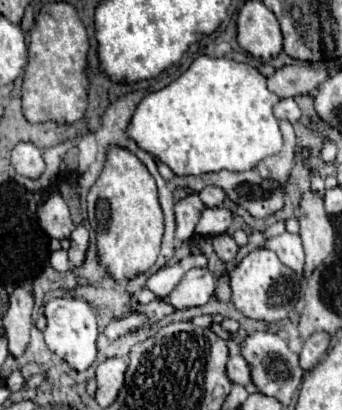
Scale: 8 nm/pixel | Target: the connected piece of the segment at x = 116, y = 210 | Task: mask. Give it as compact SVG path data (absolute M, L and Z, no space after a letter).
M108 148L104 172L92 186L88 194L88 222L94 228L96 234L96 246L98 246L98 260L100 266L106 270L106 274L116 280L132 280L144 272L148 272L160 252L160 242L164 234L164 218L162 218L162 208L156 196L156 182L152 180L150 172L140 164L140 160L124 150L124 148Z

